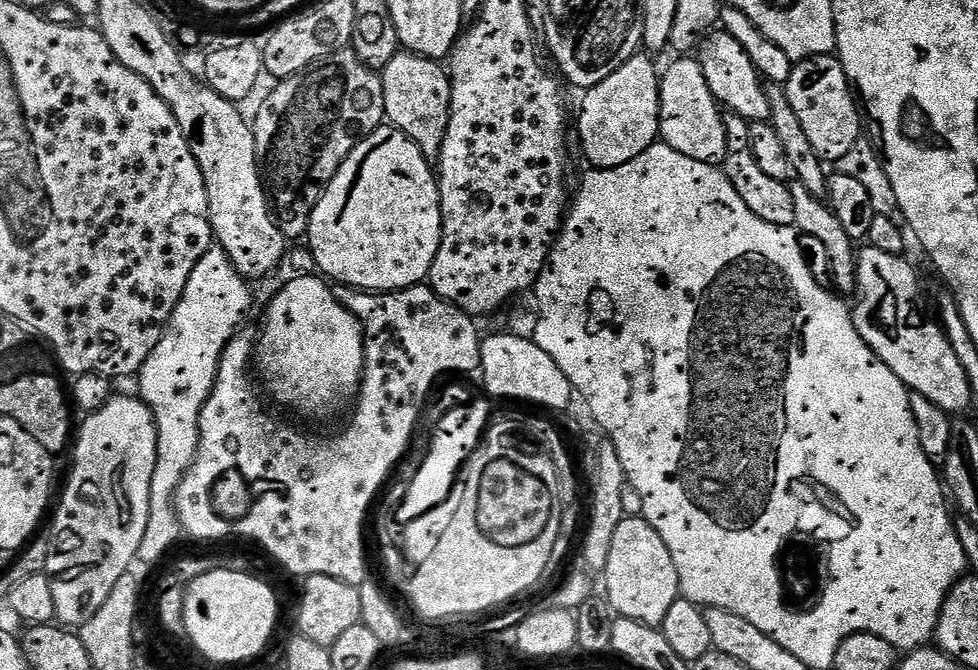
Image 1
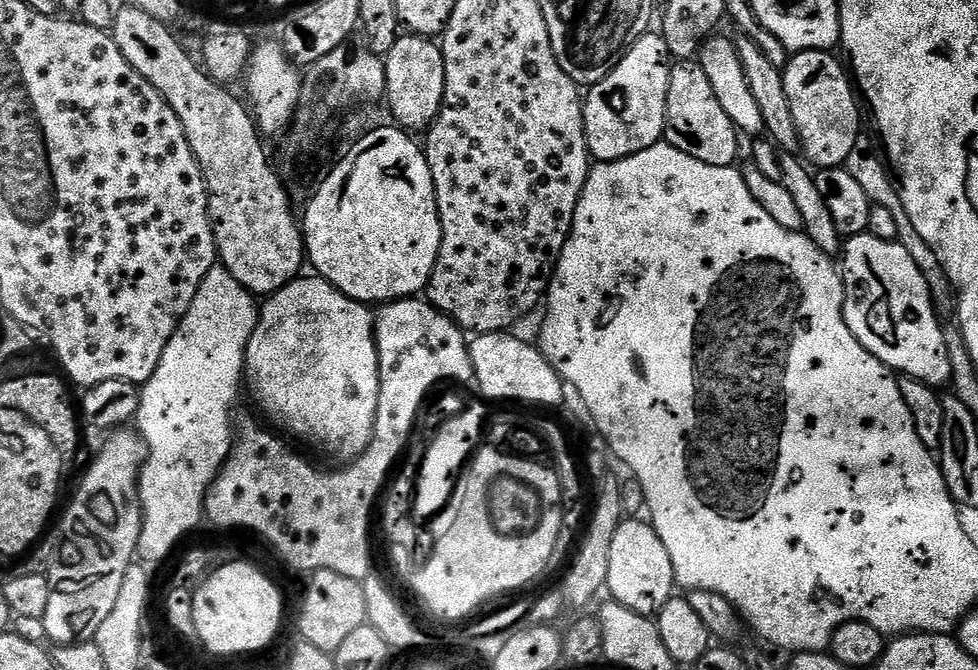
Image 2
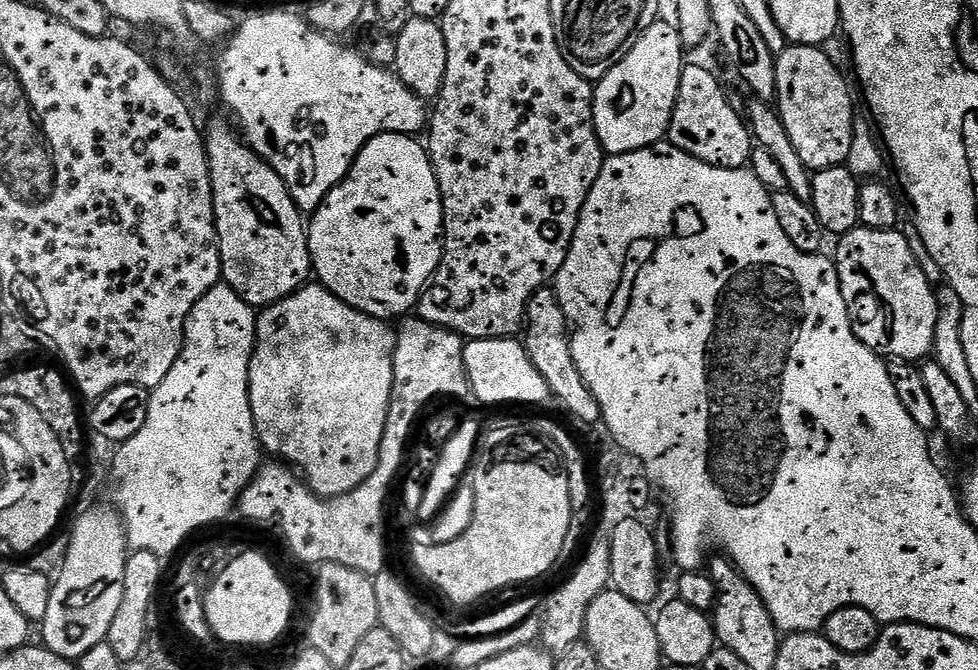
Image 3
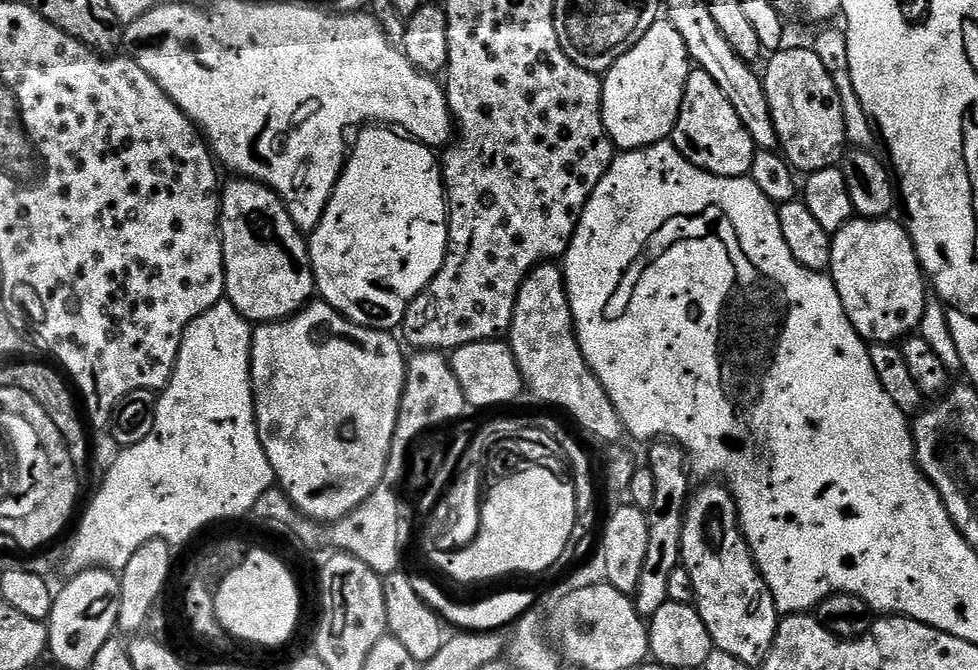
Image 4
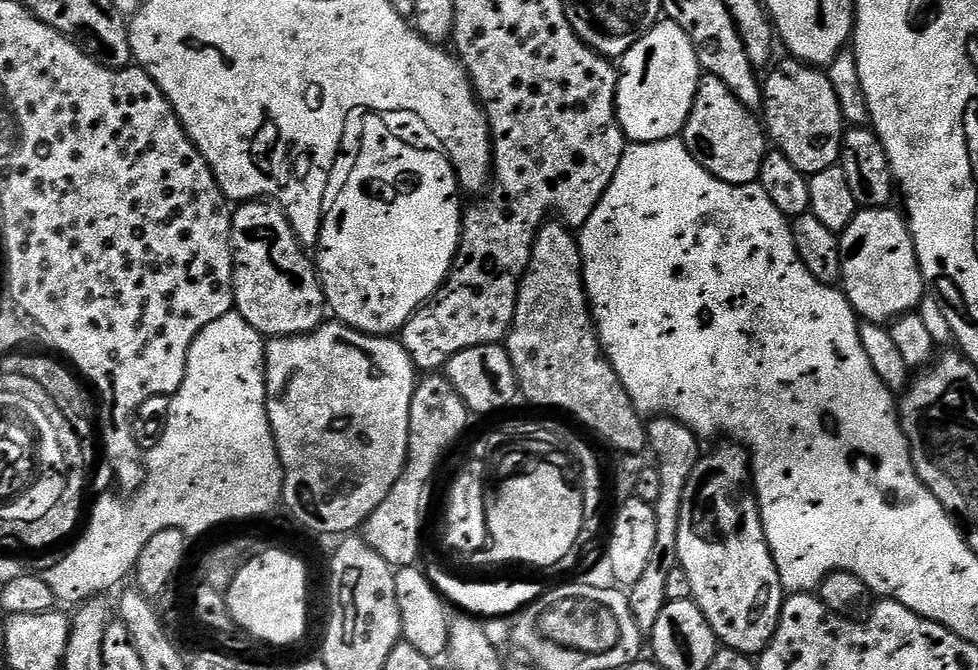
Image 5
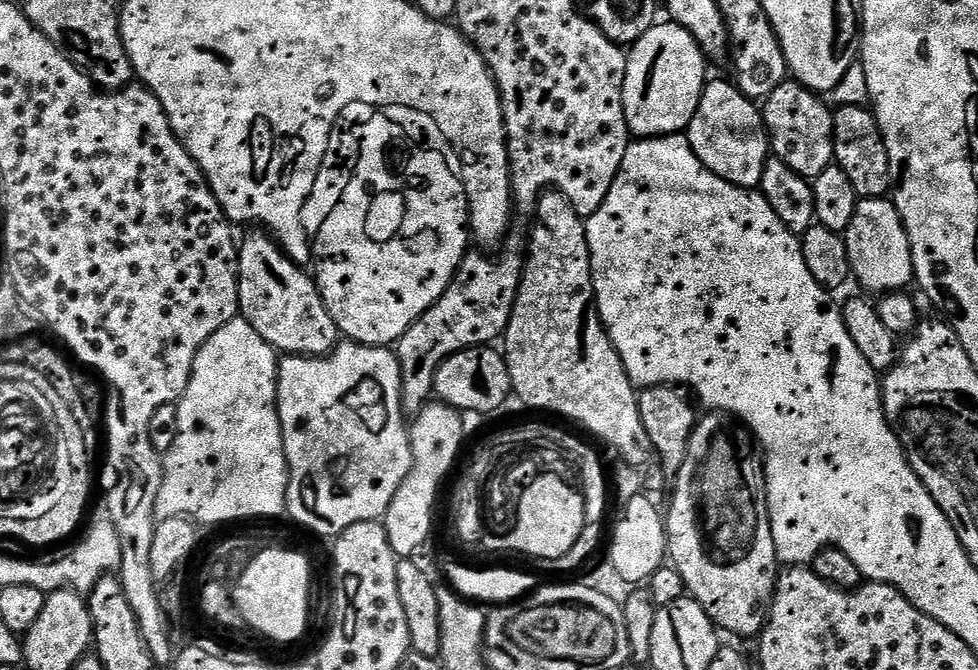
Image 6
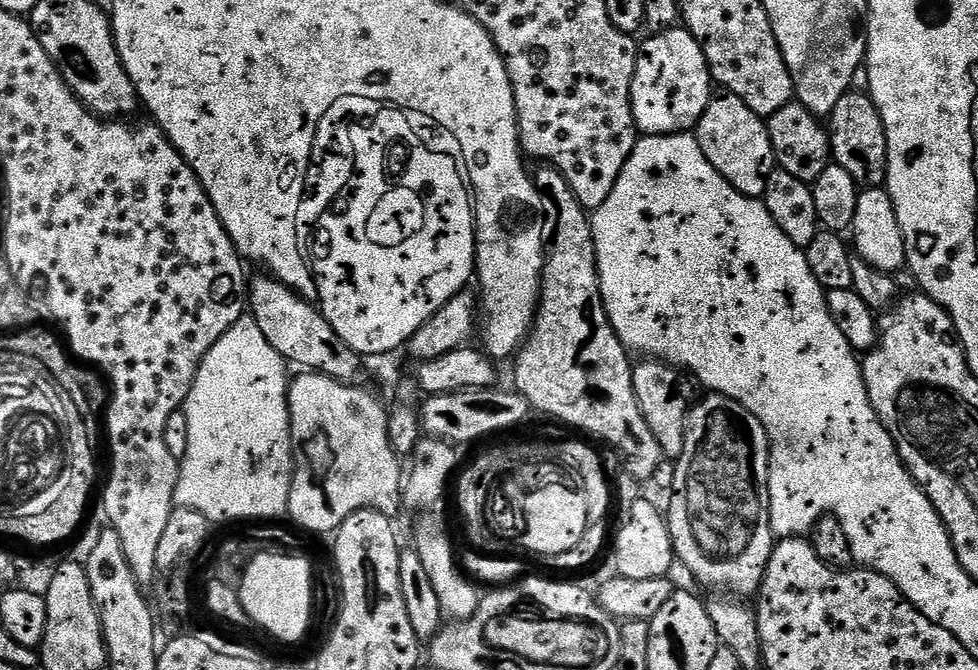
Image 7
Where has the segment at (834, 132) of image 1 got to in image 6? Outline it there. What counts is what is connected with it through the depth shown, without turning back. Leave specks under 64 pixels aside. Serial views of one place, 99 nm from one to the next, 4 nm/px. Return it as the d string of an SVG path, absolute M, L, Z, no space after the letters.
M785 82L778 86L763 101L764 124L768 128L770 152L775 159L786 162L790 170L802 174L811 182L822 170L833 167L834 150L834 112L824 105L825 97L795 82Z

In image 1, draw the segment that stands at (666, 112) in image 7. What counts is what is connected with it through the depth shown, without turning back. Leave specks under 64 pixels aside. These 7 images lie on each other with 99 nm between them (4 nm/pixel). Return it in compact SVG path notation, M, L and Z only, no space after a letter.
M648 54L631 56L610 78L583 93L580 144L592 168L622 166L657 143L660 134L660 78Z

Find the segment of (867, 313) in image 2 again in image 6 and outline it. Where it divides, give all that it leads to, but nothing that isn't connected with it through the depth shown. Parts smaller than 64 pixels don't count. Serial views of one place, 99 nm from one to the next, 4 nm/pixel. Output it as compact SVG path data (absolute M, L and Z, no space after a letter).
M891 199L860 200L856 206L856 216L843 237L852 276L865 288L865 293L898 292L907 289L908 283L913 283L912 247L908 241L908 231L904 229L902 218Z

